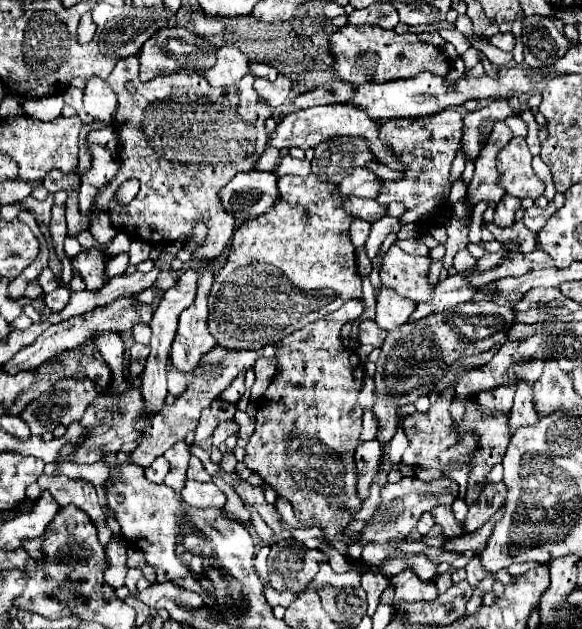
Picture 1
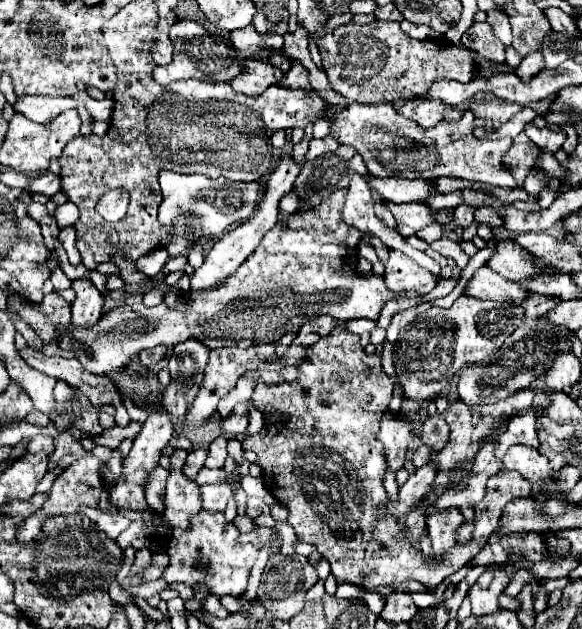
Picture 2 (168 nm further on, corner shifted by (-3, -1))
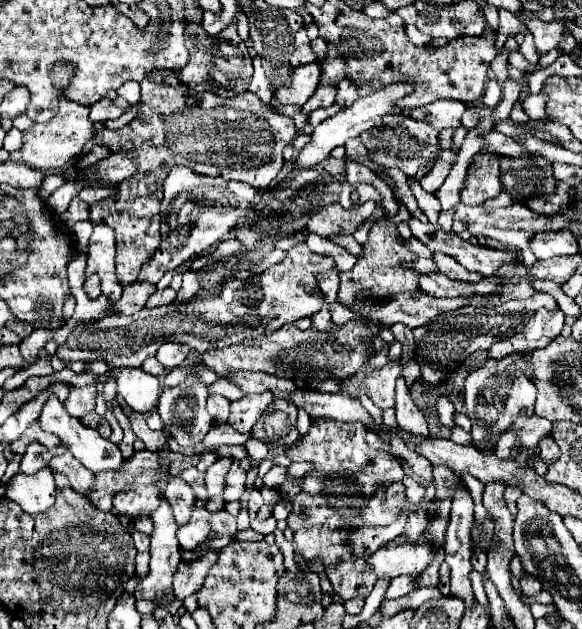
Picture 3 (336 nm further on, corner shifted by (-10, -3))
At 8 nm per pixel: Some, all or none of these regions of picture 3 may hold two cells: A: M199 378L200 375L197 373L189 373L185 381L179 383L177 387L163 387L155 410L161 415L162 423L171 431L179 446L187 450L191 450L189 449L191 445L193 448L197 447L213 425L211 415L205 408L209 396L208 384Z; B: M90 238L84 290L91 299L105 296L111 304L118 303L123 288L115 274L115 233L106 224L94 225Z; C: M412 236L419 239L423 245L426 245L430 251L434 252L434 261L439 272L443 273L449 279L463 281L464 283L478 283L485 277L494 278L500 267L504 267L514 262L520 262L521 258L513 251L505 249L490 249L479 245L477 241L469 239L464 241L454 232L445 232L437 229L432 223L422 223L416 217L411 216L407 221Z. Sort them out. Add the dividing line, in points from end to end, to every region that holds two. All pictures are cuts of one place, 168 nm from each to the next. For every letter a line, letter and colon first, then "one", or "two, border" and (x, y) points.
A: one
B: two, border (86, 278), (94, 275), (98, 279), (100, 295)
C: two, border (434, 252), (438, 251), (451, 256), (467, 269), (479, 272), (484, 277)

